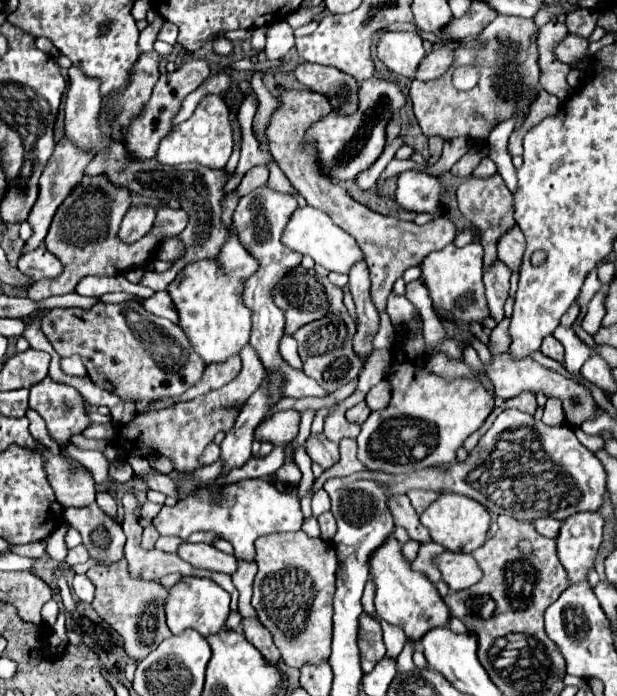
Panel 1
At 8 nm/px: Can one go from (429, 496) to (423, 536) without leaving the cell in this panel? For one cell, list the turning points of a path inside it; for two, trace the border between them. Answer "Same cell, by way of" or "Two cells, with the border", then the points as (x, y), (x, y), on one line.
Two cells, with the border (406, 495), (410, 499), (410, 502), (412, 503), (414, 510), (419, 515)

